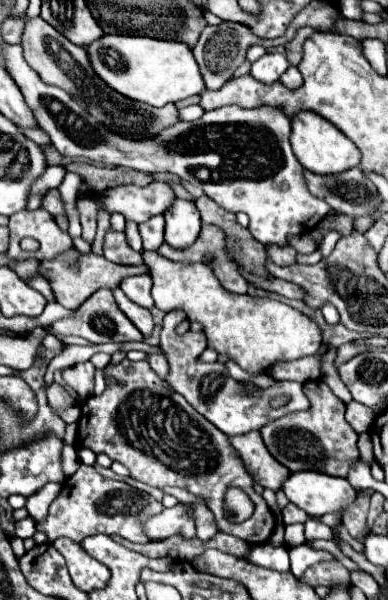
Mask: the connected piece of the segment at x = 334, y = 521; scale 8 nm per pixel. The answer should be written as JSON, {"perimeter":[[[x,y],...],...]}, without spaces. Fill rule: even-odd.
{"perimeter":[[[335,512],[335,514],[327,514],[327,516],[322,516],[319,520],[323,520],[331,530],[333,530],[333,542],[339,544],[341,542],[341,536],[339,536],[339,526],[343,522],[343,514],[341,512]]]}

